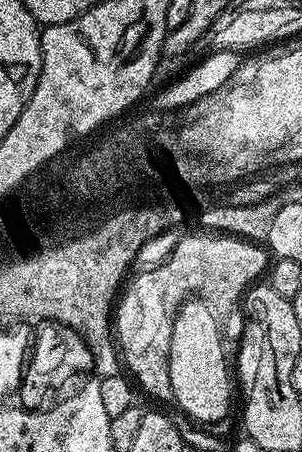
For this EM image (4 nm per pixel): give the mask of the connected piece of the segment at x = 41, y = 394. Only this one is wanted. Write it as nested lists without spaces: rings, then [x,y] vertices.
[[[56,321],[37,324],[31,338],[30,356],[27,358],[20,381],[18,398],[25,410],[44,413],[58,403],[78,395],[84,384],[93,376],[90,351],[81,337],[68,325]]]

